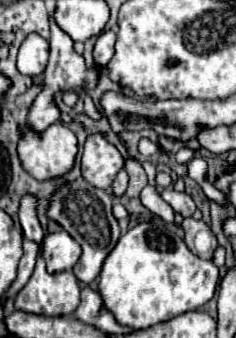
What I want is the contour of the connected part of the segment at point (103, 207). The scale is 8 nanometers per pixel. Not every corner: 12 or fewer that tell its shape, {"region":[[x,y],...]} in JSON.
{"region":[[84,178],[52,196],[48,218],[80,246],[80,282],[98,278],[120,238],[112,198]]}

